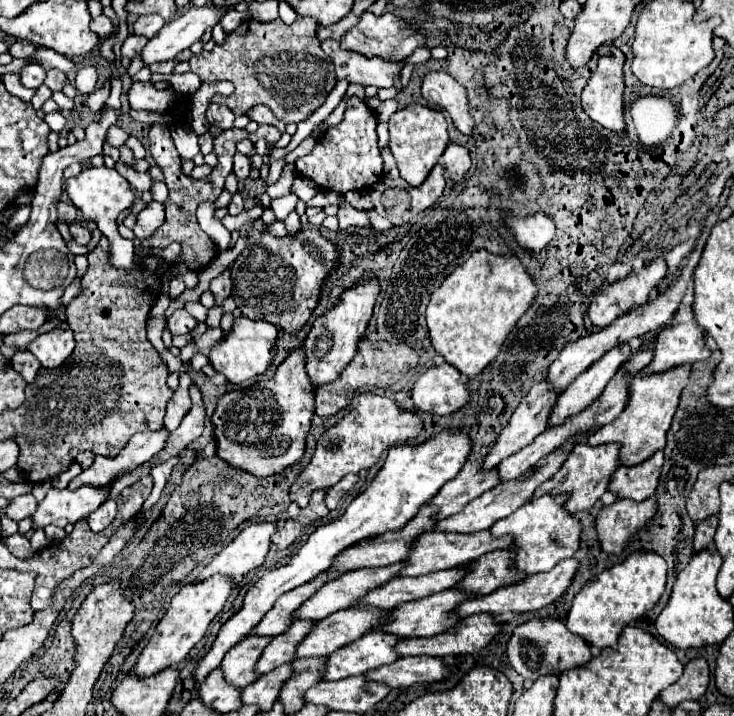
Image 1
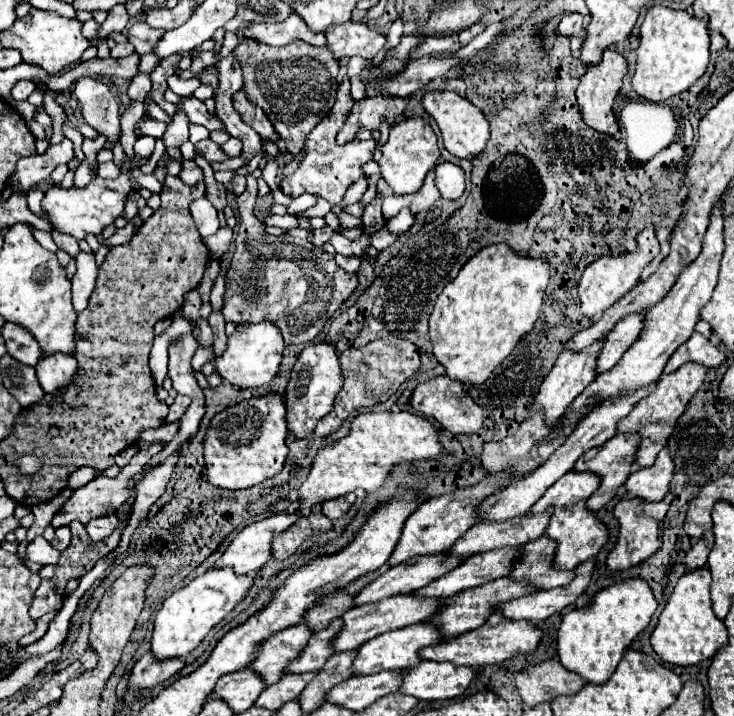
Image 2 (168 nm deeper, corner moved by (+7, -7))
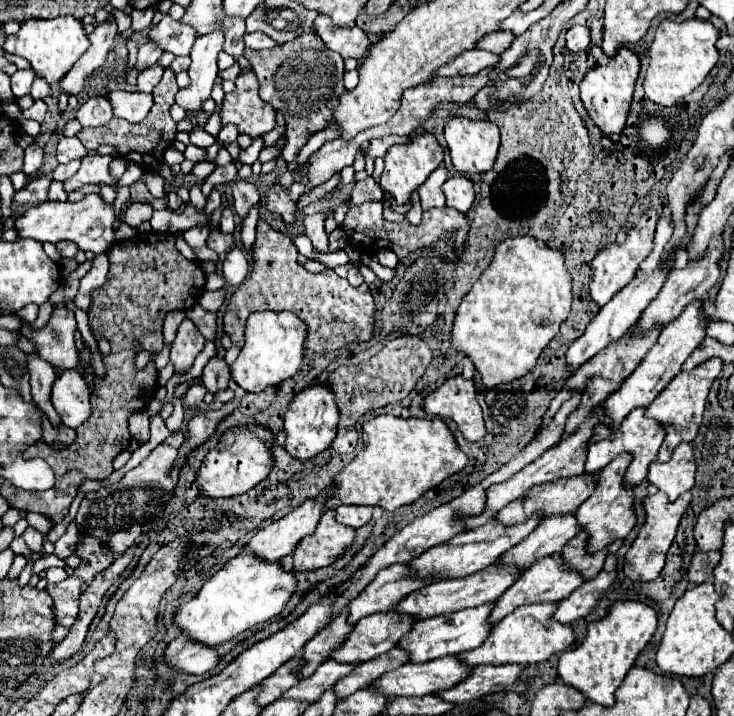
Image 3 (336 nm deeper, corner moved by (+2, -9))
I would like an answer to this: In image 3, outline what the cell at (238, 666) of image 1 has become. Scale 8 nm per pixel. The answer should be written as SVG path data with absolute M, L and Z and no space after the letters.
M343 611L333 623L329 623L329 627L321 629L309 643L305 643L303 655L309 659L309 665L305 665L305 671L301 671L303 677L313 675L313 671L317 671L321 663L331 659L331 651L341 647L341 643L349 637L353 625L347 621L347 617L349 611Z

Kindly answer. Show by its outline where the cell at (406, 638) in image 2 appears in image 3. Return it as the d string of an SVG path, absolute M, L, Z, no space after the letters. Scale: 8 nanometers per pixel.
M485 603L473 609L463 609L463 611L453 611L449 615L437 615L425 621L419 621L405 639L401 639L401 649L409 651L411 663L425 663L437 657L445 655L457 655L469 649L475 649L485 643L485 639L491 635L493 625L489 623L489 613L493 611L493 603Z

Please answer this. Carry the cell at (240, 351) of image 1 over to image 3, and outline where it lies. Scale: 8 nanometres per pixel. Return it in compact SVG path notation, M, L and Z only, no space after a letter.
M265 311L251 315L245 329L245 347L241 349L237 361L231 365L233 381L249 393L261 393L265 387L279 385L281 381L299 373L303 365L303 343L307 331L309 327L293 313Z

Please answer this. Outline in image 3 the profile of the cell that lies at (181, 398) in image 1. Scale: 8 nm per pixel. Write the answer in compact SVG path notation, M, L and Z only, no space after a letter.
M193 385L193 387L185 393L185 403L187 403L187 407L197 407L197 405L201 405L205 393L207 393L207 389L205 389L203 385Z

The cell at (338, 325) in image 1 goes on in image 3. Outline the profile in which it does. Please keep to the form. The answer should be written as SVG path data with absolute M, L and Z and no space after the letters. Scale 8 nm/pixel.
M311 385L311 387L303 389L301 393L295 395L295 399L291 401L291 405L285 413L285 433L287 433L285 449L287 449L287 453L301 463L311 461L317 453L331 447L331 443L337 435L337 423L339 423L337 405L333 403L333 393L329 391L329 387Z

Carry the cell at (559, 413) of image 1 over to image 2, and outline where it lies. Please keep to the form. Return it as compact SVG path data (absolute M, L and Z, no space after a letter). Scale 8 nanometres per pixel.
M644 313L640 317L624 317L624 321L620 321L616 329L612 329L612 333L604 339L604 347L596 359L596 375L612 369L612 365L620 361L622 353L626 353L628 345L636 341L636 333L640 333L642 327L644 327Z

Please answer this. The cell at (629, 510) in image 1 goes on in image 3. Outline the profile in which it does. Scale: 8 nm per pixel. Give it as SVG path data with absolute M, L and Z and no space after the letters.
M655 493L655 495L649 495L645 499L645 513L647 513L647 519L637 535L637 539L633 541L631 549L627 551L625 555L625 575L633 581L653 581L659 577L663 565L665 565L665 555L675 539L675 531L679 527L679 521L685 513L685 509L689 507L691 503L691 493L683 493L677 501L669 501L669 497L665 493Z

